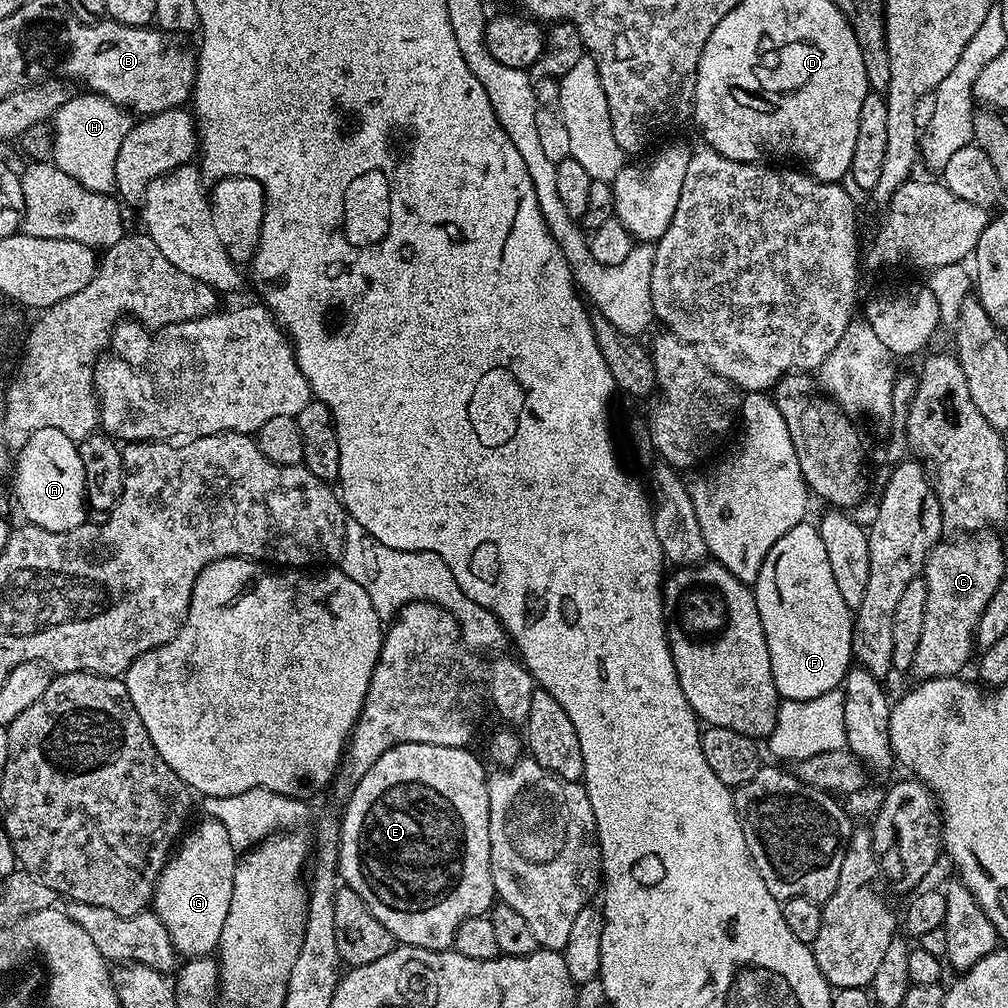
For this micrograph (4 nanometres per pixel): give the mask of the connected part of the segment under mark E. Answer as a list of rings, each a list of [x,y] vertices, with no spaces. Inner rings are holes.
[[[396,744],[358,782],[351,796],[347,797],[344,820],[340,825],[340,871],[339,879],[347,887],[353,888],[366,902],[370,914],[390,930],[390,934],[401,945],[409,944],[415,948],[425,948],[431,952],[451,949],[456,943],[456,931],[466,918],[485,915],[497,899],[496,887],[490,874],[490,798],[488,797],[489,773],[484,772],[484,764],[468,748],[450,746],[430,746],[429,744]]]

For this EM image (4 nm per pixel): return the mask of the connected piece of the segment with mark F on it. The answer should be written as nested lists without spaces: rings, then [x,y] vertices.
[[[802,522],[786,530],[786,534],[782,534],[782,538],[774,542],[770,554],[766,554],[762,562],[762,570],[754,585],[758,618],[762,618],[762,630],[766,634],[766,646],[770,650],[770,670],[774,674],[774,686],[779,696],[785,700],[809,700],[818,698],[818,694],[837,691],[854,664],[854,612],[842,600],[819,527],[815,523],[808,523]]]

